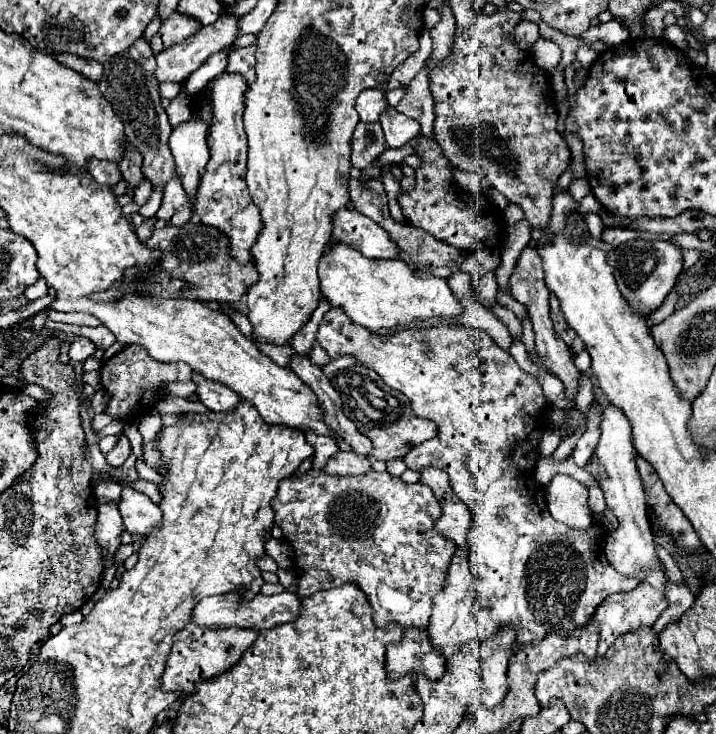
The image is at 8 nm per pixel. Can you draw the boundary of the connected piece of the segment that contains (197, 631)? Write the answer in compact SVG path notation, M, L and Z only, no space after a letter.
M188 624L184 630L176 634L166 670L162 674L162 690L194 694L198 682L228 672L242 658L244 650L248 650L248 646L256 642L256 638L258 630L254 628L206 628Z

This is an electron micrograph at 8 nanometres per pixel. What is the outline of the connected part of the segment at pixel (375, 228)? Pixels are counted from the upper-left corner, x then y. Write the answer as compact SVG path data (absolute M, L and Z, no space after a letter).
M338 210L334 214L334 230L332 236L338 242L352 246L368 258L396 258L400 256L400 248L390 238L390 234L370 220L368 216L356 210Z

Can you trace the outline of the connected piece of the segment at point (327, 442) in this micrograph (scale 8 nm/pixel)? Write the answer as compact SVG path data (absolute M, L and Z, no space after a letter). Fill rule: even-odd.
M306 434L306 442L310 446L314 446L314 460L312 460L312 470L322 470L324 464L328 462L328 458L338 452L336 440L328 438L328 436L318 436L318 434Z

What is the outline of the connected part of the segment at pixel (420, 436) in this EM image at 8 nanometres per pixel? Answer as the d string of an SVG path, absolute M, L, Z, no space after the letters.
M354 364L348 370L340 370L332 378L332 386L336 388L336 392L344 402L344 414L348 414L352 422L356 422L360 434L372 440L374 444L372 456L378 460L388 462L394 458L404 458L410 446L418 446L424 440L436 436L436 422L416 418L412 414L408 398L404 398L404 394L400 394L398 390L392 390L386 382L382 382L382 378L374 370L366 366Z

